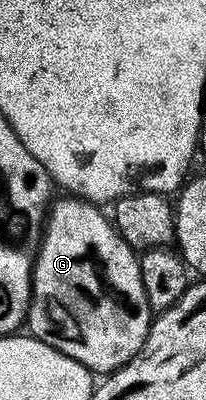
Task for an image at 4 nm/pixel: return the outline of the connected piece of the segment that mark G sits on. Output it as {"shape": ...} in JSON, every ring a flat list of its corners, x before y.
{"shape":[[64,194,61,197,61,200,56,198,51,201,46,213,46,219,42,225,42,235,38,241,38,247,34,252,34,259,32,261,32,297,28,299,26,332,27,335,34,337,34,339,46,342,46,346,54,346,54,350,58,350,62,354,74,358,82,366,86,366,89,372,93,374,115,372,142,346,142,342,148,333,148,327,150,327,154,319,154,309,148,305,146,290,142,286,140,256,120,237,119,232,116,231,115,224,112,223,111,219,105,213,103,216,100,213,103,211,97,205,93,204,91,200,81,200,79,196,71,194]]}

